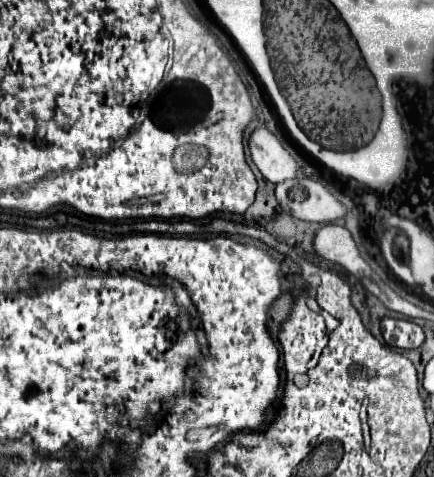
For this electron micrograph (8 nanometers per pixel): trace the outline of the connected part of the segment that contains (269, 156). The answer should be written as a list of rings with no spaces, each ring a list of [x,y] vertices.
[[[264,125],[252,131],[252,135],[248,137],[248,149],[254,165],[268,181],[282,183],[284,179],[296,177],[296,169],[298,169],[296,161],[280,145],[276,135],[270,133]]]

